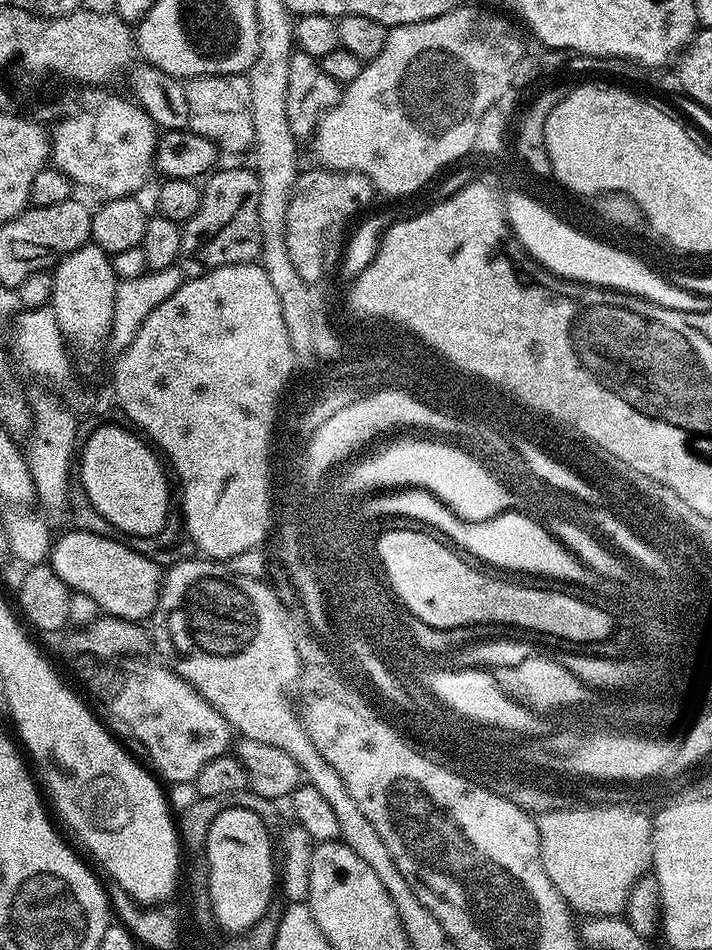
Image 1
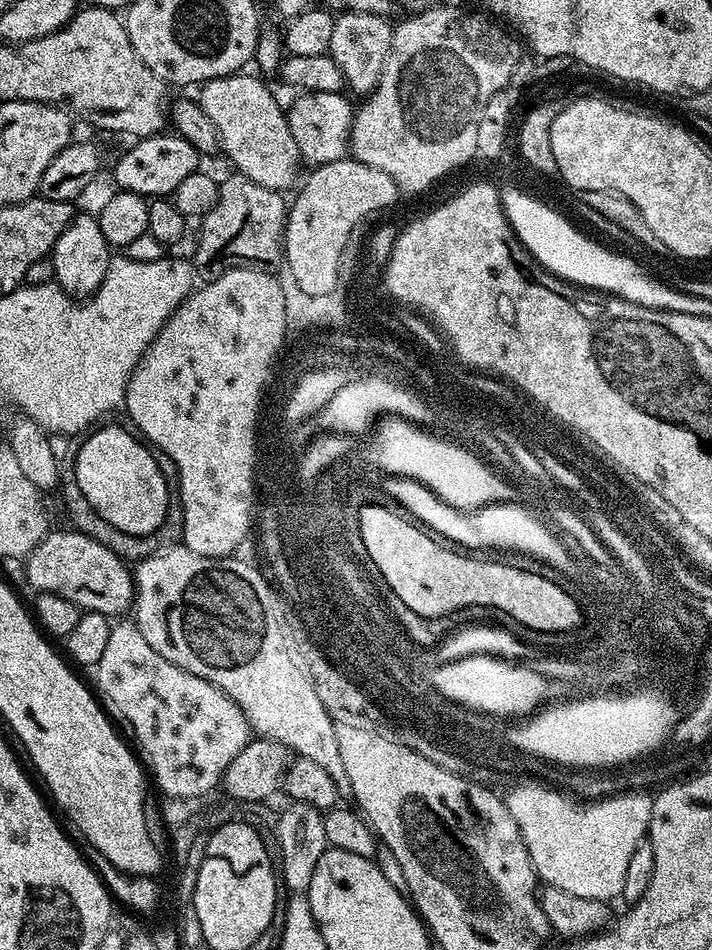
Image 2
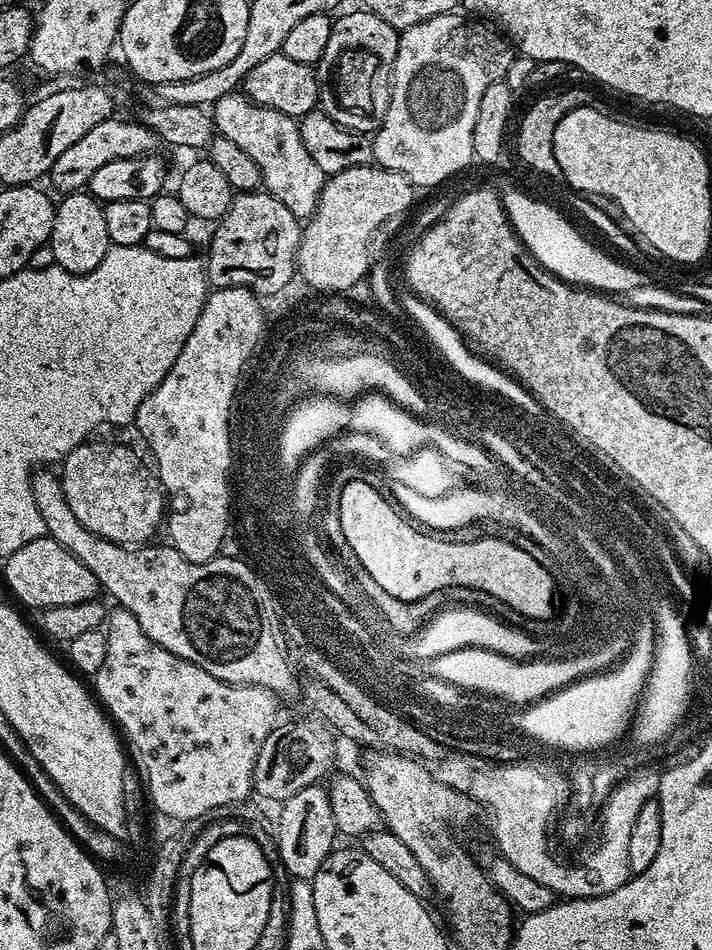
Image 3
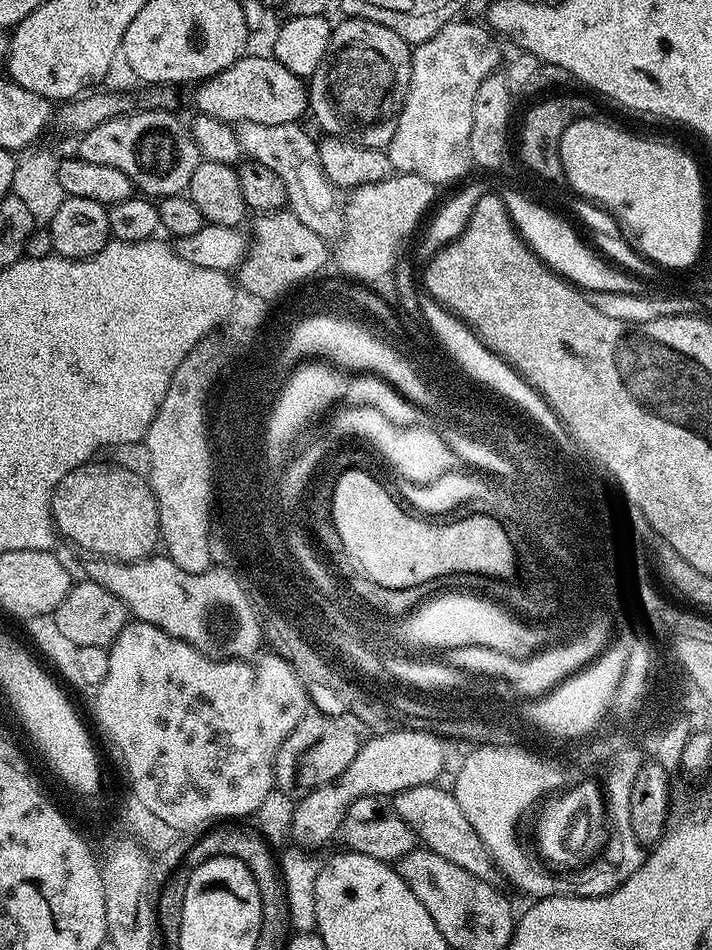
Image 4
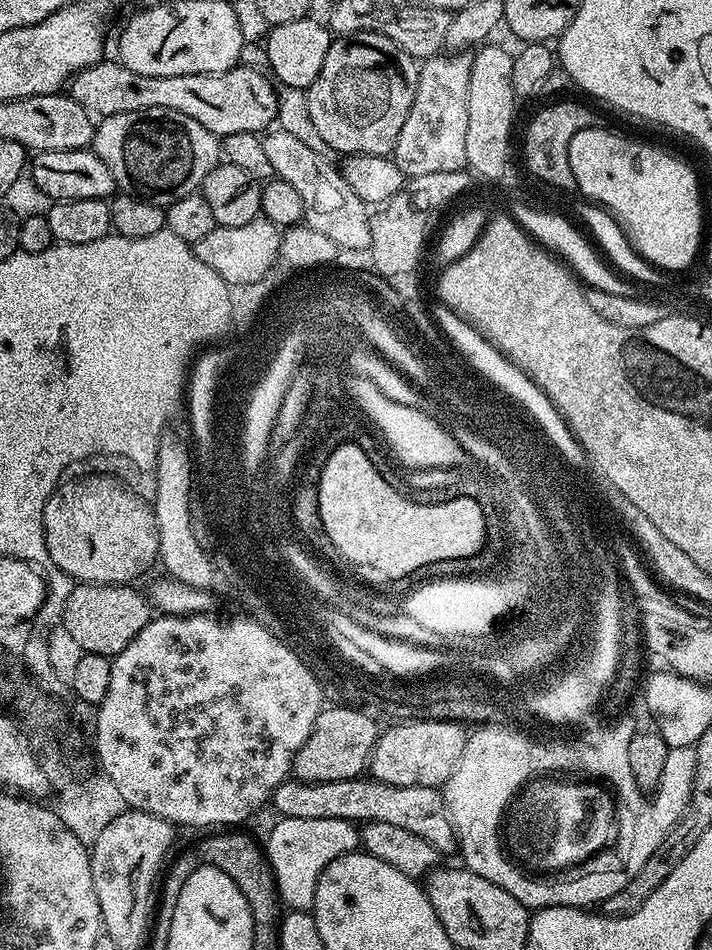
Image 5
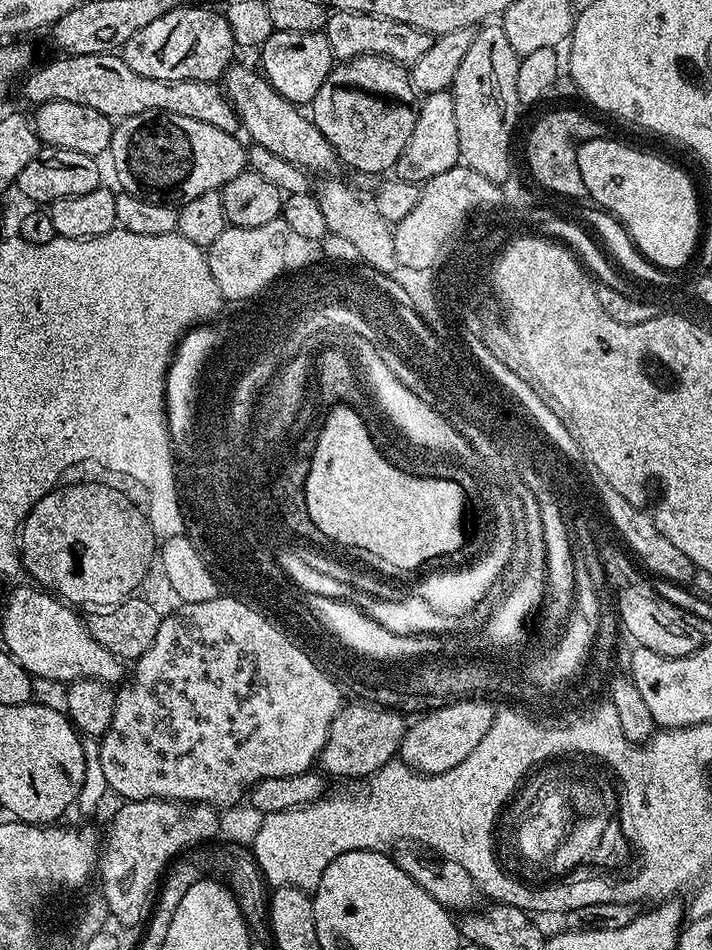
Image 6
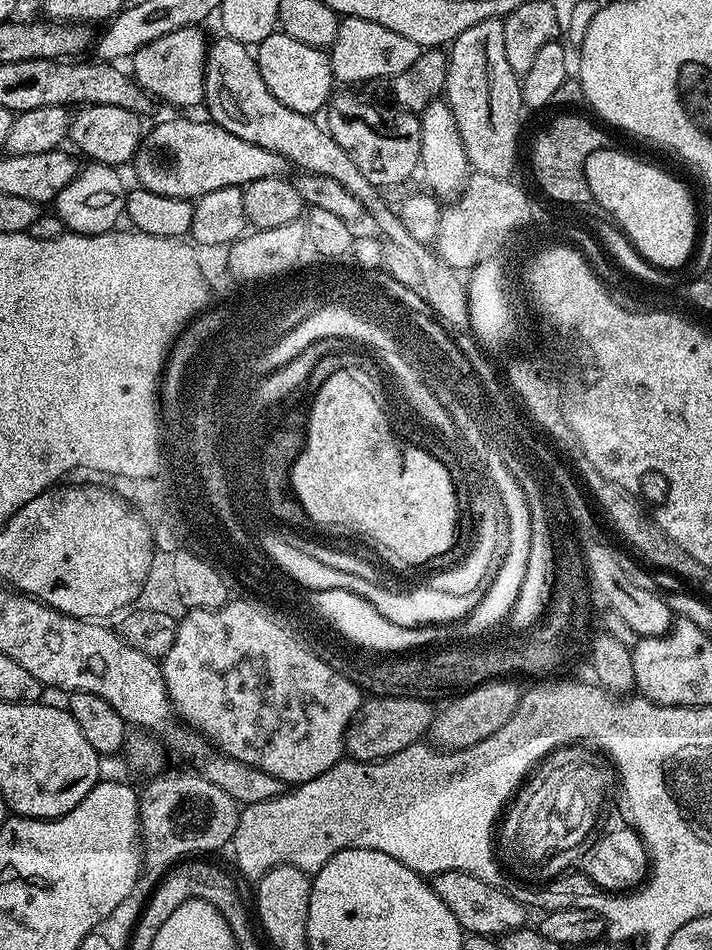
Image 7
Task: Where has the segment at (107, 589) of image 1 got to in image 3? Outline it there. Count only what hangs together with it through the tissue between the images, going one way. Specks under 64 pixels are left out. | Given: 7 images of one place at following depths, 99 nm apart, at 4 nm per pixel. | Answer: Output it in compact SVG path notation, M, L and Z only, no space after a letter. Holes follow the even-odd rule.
M46 534L34 542L26 542L22 550L14 550L3 564L4 580L9 590L28 608L43 610L97 599L98 583L94 574L90 574L90 570L86 570L66 546L58 546L58 542Z

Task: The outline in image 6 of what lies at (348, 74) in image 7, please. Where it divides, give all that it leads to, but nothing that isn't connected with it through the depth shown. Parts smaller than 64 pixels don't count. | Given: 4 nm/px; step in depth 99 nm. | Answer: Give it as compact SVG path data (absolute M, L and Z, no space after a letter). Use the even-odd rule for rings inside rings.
M333 11L322 29L330 42L330 50L337 61L353 60L356 56L389 56L399 64L411 66L430 50L433 33L420 28L411 28L409 24L398 24L375 15L363 12Z

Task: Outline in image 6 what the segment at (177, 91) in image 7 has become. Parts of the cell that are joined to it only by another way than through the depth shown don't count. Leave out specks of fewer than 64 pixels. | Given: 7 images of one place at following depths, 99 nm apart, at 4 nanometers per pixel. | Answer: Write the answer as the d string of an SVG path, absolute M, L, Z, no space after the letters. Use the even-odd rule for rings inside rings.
M174 6L162 14L162 18L154 18L150 26L142 26L134 38L125 42L122 55L130 70L146 74L146 78L216 82L233 63L232 51L237 51L237 48L232 27L223 11Z

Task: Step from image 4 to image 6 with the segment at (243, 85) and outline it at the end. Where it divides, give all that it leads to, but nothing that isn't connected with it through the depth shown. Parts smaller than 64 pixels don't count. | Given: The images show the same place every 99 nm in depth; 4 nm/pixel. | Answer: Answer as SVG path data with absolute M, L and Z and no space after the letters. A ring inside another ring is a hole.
M103 52L102 54L67 54L59 57L61 60L52 60L41 68L33 67L23 77L24 96L32 106L45 104L51 100L58 102L78 102L82 106L90 106L98 110L98 114L106 114L113 118L123 118L134 114L147 112L169 112L170 114L186 114L186 118L198 118L198 122L206 122L210 126L218 126L218 130L235 133L238 128L236 110L222 91L221 85L206 80L159 80L146 78L146 74L137 74L126 66L123 55Z

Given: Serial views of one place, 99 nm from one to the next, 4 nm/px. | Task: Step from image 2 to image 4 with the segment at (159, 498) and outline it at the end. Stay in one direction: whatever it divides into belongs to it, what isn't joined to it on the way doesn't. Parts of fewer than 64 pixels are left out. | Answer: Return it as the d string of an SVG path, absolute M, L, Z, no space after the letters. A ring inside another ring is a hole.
M89 462L62 478L52 495L56 531L93 557L131 562L153 555L161 543L160 515L152 485L120 464Z

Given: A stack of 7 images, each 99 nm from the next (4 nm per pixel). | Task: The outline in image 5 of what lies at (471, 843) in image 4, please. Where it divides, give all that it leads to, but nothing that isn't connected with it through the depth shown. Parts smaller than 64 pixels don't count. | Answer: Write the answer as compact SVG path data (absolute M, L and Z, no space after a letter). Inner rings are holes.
M289 778L274 790L270 801L283 818L342 818L353 822L390 822L401 830L418 834L425 842L430 842L434 850L441 854L455 853L458 848L456 831L444 806L444 793L440 788L430 786L394 786L381 780L357 778L344 781L302 781Z

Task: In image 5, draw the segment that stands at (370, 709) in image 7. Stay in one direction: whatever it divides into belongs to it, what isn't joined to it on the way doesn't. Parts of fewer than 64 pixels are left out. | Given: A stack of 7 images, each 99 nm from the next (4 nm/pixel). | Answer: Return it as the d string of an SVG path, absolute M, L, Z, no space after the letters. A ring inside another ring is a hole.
M345 704L322 708L310 738L295 756L293 775L312 783L357 779L367 769L380 733L380 726L373 720L376 721L367 711Z

